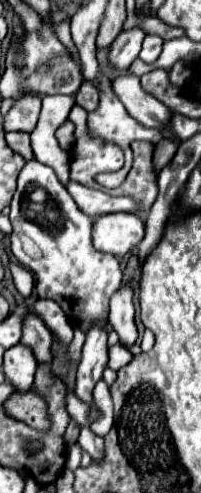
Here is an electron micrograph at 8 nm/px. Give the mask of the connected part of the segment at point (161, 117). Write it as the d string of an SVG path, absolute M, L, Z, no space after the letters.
M124 73L124 75L116 77L112 81L112 91L122 101L122 105L130 113L130 117L134 117L142 125L152 125L152 127L160 129L164 137L174 139L174 135L170 135L164 129L170 115L172 115L172 111L164 103L160 103L158 99L148 95L140 87L140 81L138 81L138 77L134 73Z

